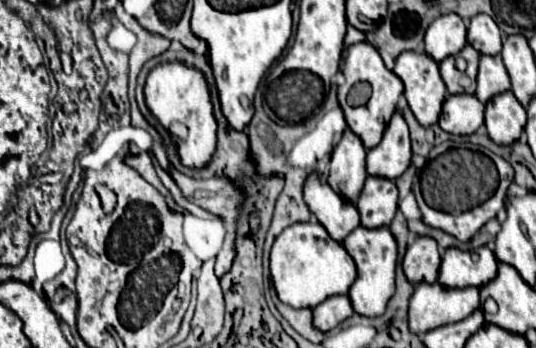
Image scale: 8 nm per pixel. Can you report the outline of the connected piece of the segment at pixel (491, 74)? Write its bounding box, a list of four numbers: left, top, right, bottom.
[476,56,510,102]

